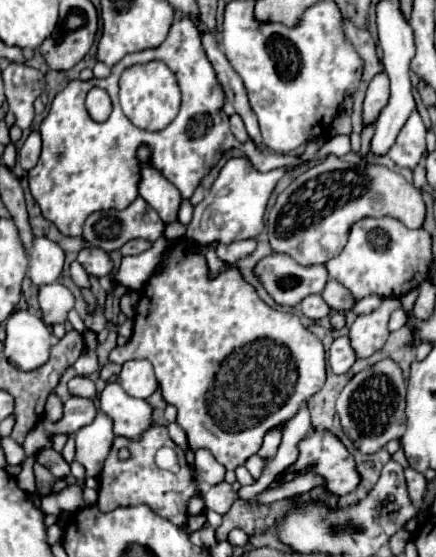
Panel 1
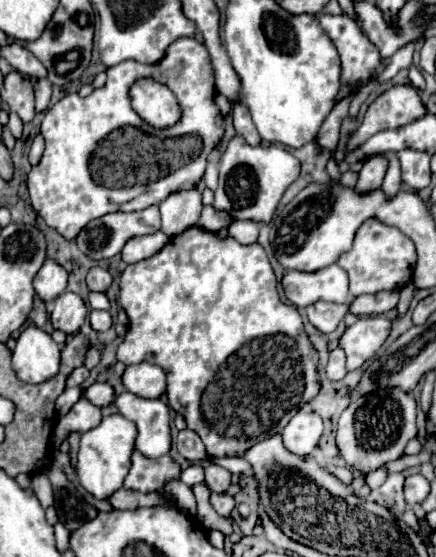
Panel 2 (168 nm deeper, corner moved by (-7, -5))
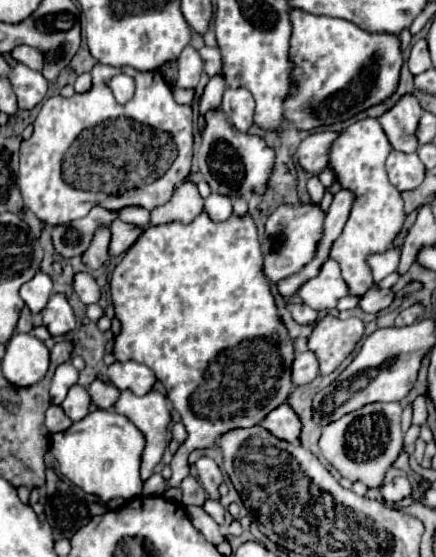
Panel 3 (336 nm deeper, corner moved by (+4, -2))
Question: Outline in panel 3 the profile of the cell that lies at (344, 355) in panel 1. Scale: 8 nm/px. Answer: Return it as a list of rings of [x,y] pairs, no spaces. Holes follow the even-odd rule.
[[[303,352],[297,354],[291,366],[291,378],[293,378],[293,386],[303,386],[309,384],[311,380],[315,380],[319,376],[319,362],[315,358],[313,352]]]

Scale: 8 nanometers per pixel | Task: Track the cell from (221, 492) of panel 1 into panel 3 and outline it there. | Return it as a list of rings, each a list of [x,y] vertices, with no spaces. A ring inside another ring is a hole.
[[[187,476],[187,478],[181,482],[179,488],[181,488],[181,492],[183,492],[181,502],[183,502],[185,506],[191,506],[191,504],[201,506],[201,504],[205,502],[205,498],[207,498],[203,486],[201,486],[193,476]]]

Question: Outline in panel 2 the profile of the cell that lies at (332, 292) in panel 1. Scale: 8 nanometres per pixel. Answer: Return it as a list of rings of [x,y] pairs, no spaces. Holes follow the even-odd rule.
[[[382,291],[376,295],[360,295],[354,297],[348,303],[348,311],[362,317],[362,315],[372,315],[372,313],[384,313],[388,309],[394,309],[398,303],[398,293],[396,291]]]

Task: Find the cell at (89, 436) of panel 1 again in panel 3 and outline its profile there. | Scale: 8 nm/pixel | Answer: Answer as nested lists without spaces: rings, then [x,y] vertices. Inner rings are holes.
[[[101,410],[89,412],[83,420],[75,422],[69,430],[51,436],[51,454],[59,462],[59,470],[73,484],[87,494],[97,496],[103,502],[123,498],[131,500],[141,496],[143,480],[139,478],[141,454],[145,448],[145,436],[125,416]]]

